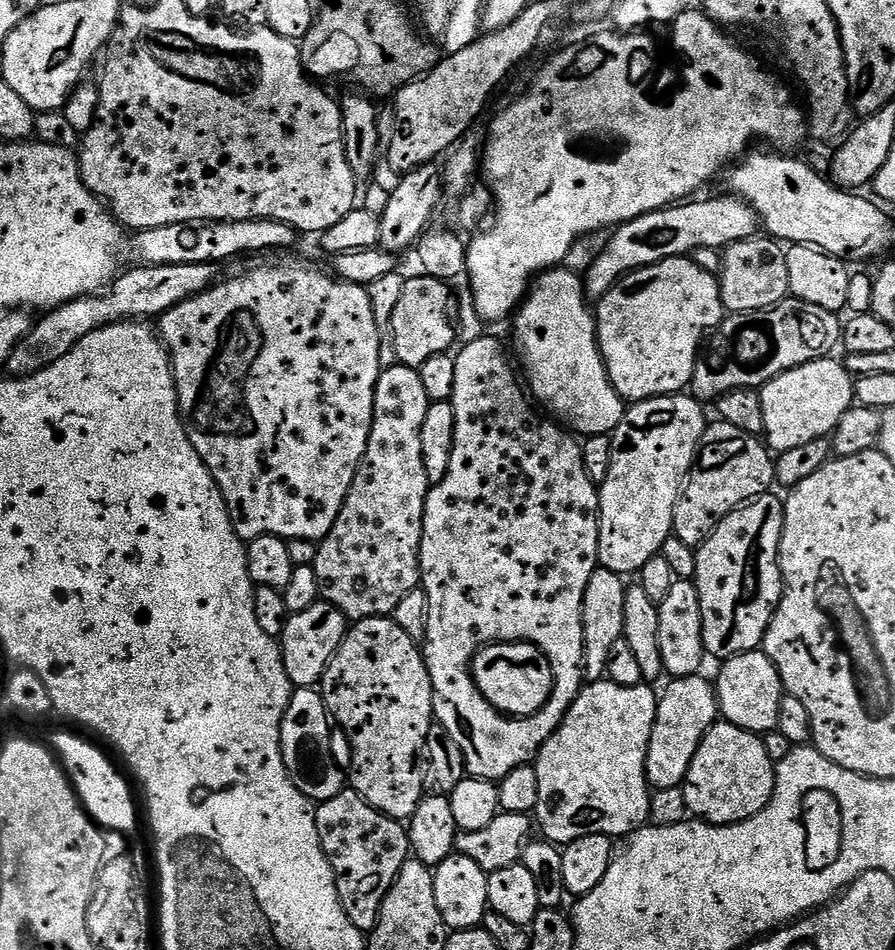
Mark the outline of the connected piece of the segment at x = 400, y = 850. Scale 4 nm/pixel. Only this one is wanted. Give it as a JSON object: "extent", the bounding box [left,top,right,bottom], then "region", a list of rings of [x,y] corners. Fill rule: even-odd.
{"extent":[315,790,410,934],"region":[[[355,790],[321,800],[315,810],[318,838],[336,875],[342,910],[360,932],[370,934],[376,928],[382,902],[398,878],[398,870],[410,858],[407,827],[367,804]]]}

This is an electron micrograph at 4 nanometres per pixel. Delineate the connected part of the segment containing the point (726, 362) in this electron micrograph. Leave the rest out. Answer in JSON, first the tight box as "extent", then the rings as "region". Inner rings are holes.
{"extent":[690,298,842,402],"region":[[[785,298],[775,308],[768,308],[764,312],[737,312],[729,315],[716,329],[711,340],[712,349],[708,357],[706,352],[703,358],[697,359],[690,385],[691,395],[701,402],[715,402],[722,394],[739,388],[759,390],[786,370],[831,357],[835,353],[832,351],[838,348],[842,340],[842,320],[837,313],[822,310],[822,306],[814,306],[805,300]]]}

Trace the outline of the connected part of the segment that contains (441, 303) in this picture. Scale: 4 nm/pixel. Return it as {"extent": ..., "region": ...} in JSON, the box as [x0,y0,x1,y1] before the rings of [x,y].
{"extent":[392,275,458,370],"region":[[[409,275],[404,281],[398,306],[394,308],[392,326],[399,363],[419,370],[429,358],[448,352],[451,344],[457,343],[458,324],[454,319],[454,292],[448,289],[451,287],[433,276],[415,275]]]}

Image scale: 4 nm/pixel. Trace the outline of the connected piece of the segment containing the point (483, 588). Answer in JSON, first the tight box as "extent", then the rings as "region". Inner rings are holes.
{"extent":[420,334,600,782],"region":[[[483,334],[483,335],[482,335],[482,336],[480,336],[480,337],[479,337],[479,338],[477,338],[477,340],[476,340],[476,341],[470,341],[470,342],[468,342],[468,343],[465,343],[465,344],[464,344],[464,345],[463,345],[463,347],[461,347],[461,348],[462,348],[462,350],[461,350],[461,352],[459,352],[459,351],[457,351],[457,352],[456,352],[456,353],[455,353],[455,357],[456,357],[456,365],[455,365],[455,366],[454,366],[454,394],[453,394],[453,395],[452,395],[452,399],[451,399],[451,401],[450,401],[450,403],[451,403],[451,406],[452,406],[452,409],[453,409],[453,410],[454,410],[454,450],[453,450],[453,451],[452,451],[452,453],[451,453],[451,454],[450,454],[450,470],[446,470],[446,478],[442,478],[442,482],[438,482],[438,483],[437,483],[437,484],[434,484],[434,485],[431,485],[431,487],[429,487],[429,490],[428,490],[428,497],[427,497],[427,498],[426,498],[426,510],[425,510],[425,511],[424,511],[424,525],[423,525],[423,526],[422,526],[422,542],[421,542],[421,543],[420,543],[420,582],[421,582],[421,585],[422,585],[422,587],[423,587],[423,590],[424,590],[424,593],[425,593],[425,594],[426,594],[426,598],[427,598],[427,599],[428,599],[428,625],[427,625],[427,626],[426,626],[426,638],[425,638],[425,639],[424,639],[424,642],[423,642],[423,645],[422,645],[422,651],[423,651],[423,653],[424,653],[424,661],[425,661],[425,662],[426,662],[426,670],[427,670],[427,671],[428,671],[428,673],[429,673],[429,674],[430,674],[430,682],[431,682],[431,683],[432,683],[432,710],[433,710],[433,713],[434,713],[434,720],[435,720],[435,723],[438,723],[438,724],[440,724],[440,725],[442,725],[442,727],[443,727],[443,728],[445,728],[445,730],[447,730],[447,732],[448,732],[448,733],[449,733],[449,734],[450,734],[450,738],[454,738],[454,742],[458,742],[458,747],[460,747],[460,749],[462,749],[462,754],[463,754],[463,755],[464,755],[464,767],[465,767],[465,769],[466,769],[466,772],[467,772],[467,775],[468,775],[468,776],[469,776],[469,777],[472,777],[472,778],[475,778],[475,779],[477,779],[477,780],[490,780],[490,781],[493,781],[493,782],[499,782],[499,781],[501,781],[501,780],[503,780],[503,778],[504,778],[504,776],[505,776],[505,775],[506,775],[506,774],[510,774],[510,770],[514,770],[514,769],[515,769],[515,768],[517,768],[517,767],[518,767],[518,766],[522,766],[522,765],[523,765],[523,764],[532,764],[532,763],[533,763],[533,761],[535,761],[535,758],[536,758],[536,754],[537,754],[537,752],[539,752],[539,750],[540,750],[540,748],[541,748],[541,747],[542,747],[542,745],[543,745],[543,744],[544,744],[544,743],[545,743],[545,742],[547,742],[547,740],[548,740],[548,739],[549,739],[549,738],[550,738],[550,737],[552,737],[552,735],[554,735],[554,733],[556,733],[556,727],[558,727],[558,726],[559,726],[559,724],[560,724],[560,723],[561,723],[561,722],[563,722],[563,721],[564,721],[564,716],[565,716],[565,715],[566,715],[566,713],[567,713],[567,712],[568,712],[568,708],[569,708],[569,707],[570,707],[570,705],[571,705],[571,704],[572,704],[572,703],[574,703],[574,701],[576,701],[576,695],[578,695],[578,694],[579,694],[579,693],[580,693],[580,689],[581,689],[581,687],[582,687],[582,685],[583,685],[583,684],[584,684],[584,683],[585,683],[585,679],[584,679],[584,639],[583,639],[583,638],[582,638],[582,598],[583,598],[583,597],[584,597],[584,595],[585,595],[585,594],[586,594],[586,582],[590,582],[590,574],[594,574],[594,570],[595,570],[595,569],[596,569],[596,567],[598,567],[598,565],[599,565],[599,562],[600,562],[600,559],[599,559],[599,558],[598,558],[598,538],[599,538],[599,537],[600,537],[600,494],[599,494],[599,491],[598,491],[598,488],[597,488],[597,485],[595,485],[595,484],[593,484],[593,483],[592,483],[592,480],[591,480],[591,479],[590,479],[590,477],[588,477],[588,475],[587,475],[587,474],[586,474],[586,466],[585,466],[585,465],[584,465],[584,450],[583,450],[583,447],[582,447],[582,444],[581,444],[581,441],[580,441],[580,440],[579,440],[579,439],[577,439],[577,437],[576,437],[576,436],[575,436],[575,435],[573,435],[573,433],[572,433],[572,432],[571,432],[571,431],[568,431],[568,430],[565,430],[565,429],[564,429],[564,428],[563,428],[563,427],[561,427],[561,425],[560,425],[560,424],[559,424],[559,423],[556,423],[556,422],[553,422],[553,421],[552,421],[552,420],[551,420],[551,419],[548,419],[548,420],[549,420],[549,421],[548,421],[548,420],[543,420],[543,418],[542,418],[542,417],[540,417],[540,416],[539,416],[539,414],[538,414],[538,413],[536,413],[536,412],[535,412],[535,410],[534,410],[534,409],[532,409],[532,404],[533,404],[533,401],[532,401],[532,400],[531,400],[531,399],[530,399],[530,396],[529,396],[529,393],[528,393],[528,392],[527,392],[527,391],[526,391],[526,388],[525,388],[525,385],[524,385],[524,384],[523,384],[523,383],[521,383],[521,381],[520,381],[520,380],[519,380],[519,379],[518,379],[518,372],[517,372],[517,369],[516,369],[516,368],[515,368],[515,367],[514,367],[514,364],[513,364],[513,368],[514,368],[514,369],[512,369],[512,364],[511,364],[511,362],[510,362],[510,361],[508,361],[508,356],[507,356],[507,354],[506,354],[506,353],[504,353],[504,348],[503,348],[503,346],[502,346],[502,345],[500,345],[500,344],[499,344],[499,342],[498,342],[498,341],[496,341],[496,340],[495,340],[495,338],[494,338],[494,337],[492,337],[492,336],[490,336],[490,334]],[[492,644],[509,644],[509,645],[519,645],[519,644],[521,644],[521,645],[526,645],[526,646],[534,646],[534,647],[537,647],[537,648],[538,648],[538,650],[540,650],[540,651],[541,651],[541,652],[542,652],[542,655],[543,655],[543,657],[545,657],[545,658],[546,658],[546,661],[547,661],[547,665],[549,665],[549,666],[550,666],[550,669],[551,669],[551,677],[552,677],[552,679],[553,679],[553,685],[552,685],[552,687],[551,687],[551,691],[550,691],[550,694],[549,694],[549,695],[547,695],[547,697],[545,697],[545,702],[544,702],[544,705],[543,705],[543,706],[542,706],[542,708],[541,708],[541,709],[540,709],[540,710],[538,710],[538,711],[537,711],[537,712],[536,712],[536,713],[534,713],[534,714],[530,714],[530,715],[529,715],[529,716],[509,716],[509,715],[508,715],[508,714],[506,714],[506,713],[504,713],[504,712],[500,712],[500,711],[499,711],[499,710],[498,710],[498,709],[496,709],[496,708],[495,708],[495,706],[494,706],[494,705],[491,705],[491,704],[490,704],[490,702],[488,702],[488,701],[487,701],[487,700],[486,700],[486,698],[484,698],[484,697],[483,697],[483,696],[482,696],[482,692],[481,692],[481,690],[478,690],[478,686],[477,686],[477,685],[476,685],[476,684],[475,684],[475,680],[474,680],[474,660],[475,660],[475,656],[476,656],[476,655],[478,655],[478,654],[479,654],[479,652],[480,652],[480,649],[481,649],[481,648],[485,648],[485,647],[487,647],[487,646],[488,646],[488,645],[492,645]]]}

